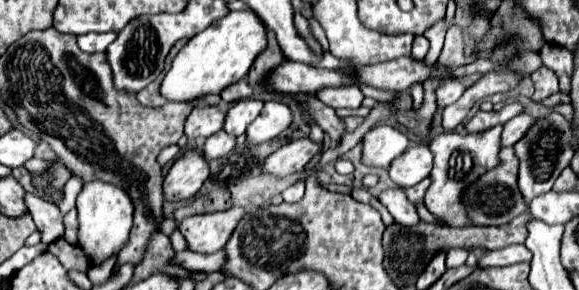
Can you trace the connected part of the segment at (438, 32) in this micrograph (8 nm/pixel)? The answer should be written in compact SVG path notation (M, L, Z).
M443 18L443 20L439 20L439 24L435 22L433 28L427 28L427 32L423 32L423 36L425 36L425 38L429 40L429 44L431 44L431 48L429 48L427 56L425 56L425 62L427 62L427 64L433 64L433 62L439 58L447 28L449 28L449 22Z

